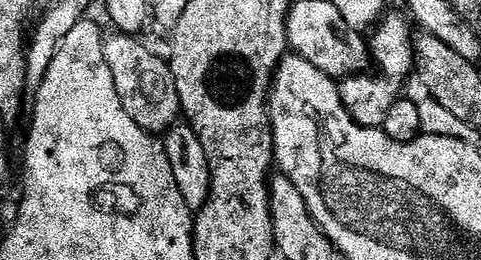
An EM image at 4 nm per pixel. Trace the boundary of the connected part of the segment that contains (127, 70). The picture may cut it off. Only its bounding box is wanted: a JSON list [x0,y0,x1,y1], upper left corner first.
[103,31,181,134]

